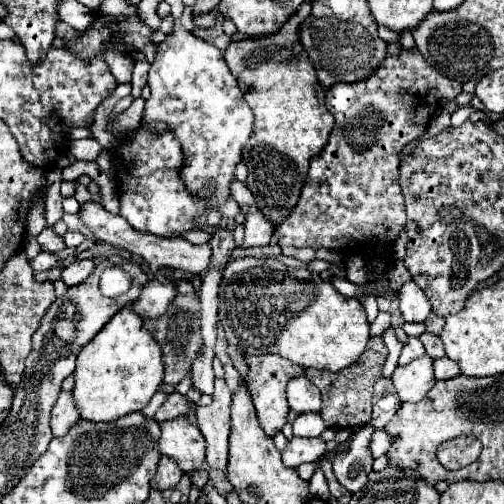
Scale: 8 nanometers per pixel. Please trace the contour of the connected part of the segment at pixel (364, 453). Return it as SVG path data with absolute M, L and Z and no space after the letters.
M371 424L363 426L363 430L353 436L349 450L333 460L333 472L339 484L349 492L359 492L367 484L367 474L371 472L371 462L373 462L367 450L371 434L373 434Z

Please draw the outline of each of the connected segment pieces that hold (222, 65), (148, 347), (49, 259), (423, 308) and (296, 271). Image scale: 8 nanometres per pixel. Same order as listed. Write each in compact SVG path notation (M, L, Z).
M177 20L173 32L167 34L167 38L159 44L159 52L157 52L155 60L151 62L147 84L151 88L151 98L145 104L145 114L143 114L145 128L153 136L173 132L175 140L181 144L183 168L179 170L179 178L191 196L205 202L205 212L195 218L197 228L207 226L207 218L213 210L217 210L223 220L235 220L241 214L241 208L239 208L237 200L231 196L231 182L235 180L237 164L243 160L241 152L243 152L243 146L247 144L247 138L253 128L253 112L247 106L247 102L243 100L239 82L227 68L227 62L225 62L221 50L215 48L213 44L193 36Z
M121 308L99 334L81 348L73 376L73 398L79 416L89 422L113 422L125 414L143 410L161 386L161 348L147 332L143 320L129 308Z
M41 252L35 260L31 260L31 268L35 272L41 272L41 270L49 270L49 268L55 268L55 266L61 266L53 254L47 254L47 252Z
M415 282L403 284L399 292L399 308L405 322L425 322L431 314L431 304Z
M237 258L223 272L223 288L219 290L219 322L227 342L245 354L279 354L303 368L327 368L339 372L359 360L371 340L367 314L357 298L339 294L333 284L313 276L307 268L291 268L275 258Z

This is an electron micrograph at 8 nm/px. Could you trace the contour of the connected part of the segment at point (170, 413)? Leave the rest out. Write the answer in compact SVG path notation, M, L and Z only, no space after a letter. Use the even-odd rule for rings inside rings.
M173 392L173 394L165 400L165 404L157 410L155 418L157 418L157 422L175 420L175 418L179 418L179 416L189 416L191 410L195 410L195 404L191 404L191 402L187 400L187 396L179 394L179 392Z

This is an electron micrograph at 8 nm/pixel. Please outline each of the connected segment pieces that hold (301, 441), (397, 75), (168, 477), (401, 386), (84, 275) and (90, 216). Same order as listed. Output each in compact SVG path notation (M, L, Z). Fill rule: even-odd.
M291 438L285 452L283 452L283 464L297 468L303 462L315 462L325 454L327 442L317 438Z
M401 50L401 56L387 56L383 68L359 84L335 84L327 90L327 110L335 116L335 128L321 154L313 156L301 196L291 214L277 228L279 246L311 246L331 248L343 254L365 254L367 262L388 263L393 240L405 224L405 198L399 186L399 152L405 144L425 132L429 120L439 108L441 98L453 100L461 92L461 84L447 80L423 56Z
M163 456L161 462L159 462L159 468L157 468L157 474L151 480L151 488L159 490L159 492L175 488L179 484L181 476L183 476L183 472L179 470L177 462L171 460L171 458L167 458L167 456Z
M423 356L407 366L397 366L391 382L401 402L419 402L435 384L433 360L429 356Z
M79 260L79 262L73 262L71 266L63 268L61 280L67 286L75 286L75 284L85 282L93 274L93 270L95 270L95 262L93 260Z
M93 200L81 204L79 218L95 234L95 238L99 242L105 242L105 244L115 246L115 248L123 248L123 250L131 252L133 256L143 258L149 264L151 272L155 272L161 266L187 270L191 274L197 274L199 270L207 268L207 260L211 256L211 246L209 244L195 246L195 244L191 244L191 242L187 242L183 238L159 238L159 236L151 236L149 232L139 232L139 230L131 228L131 224L127 224L127 220L123 216L115 216L115 214L107 212L99 202L93 202Z

